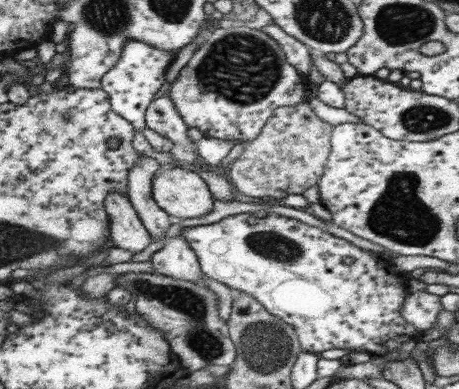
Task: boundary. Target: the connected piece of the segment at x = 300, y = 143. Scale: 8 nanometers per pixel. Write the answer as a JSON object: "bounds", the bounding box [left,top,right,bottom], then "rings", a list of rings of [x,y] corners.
{"bounds":[229,103,332,198],"rings":[[[308,103],[280,106],[271,113],[271,118],[261,135],[246,143],[246,149],[229,170],[229,180],[239,193],[251,198],[285,198],[301,195],[306,189],[318,185],[331,152],[332,126],[320,121]]]}

